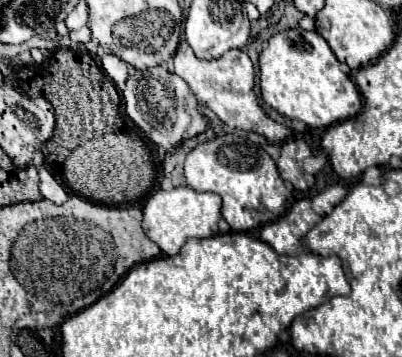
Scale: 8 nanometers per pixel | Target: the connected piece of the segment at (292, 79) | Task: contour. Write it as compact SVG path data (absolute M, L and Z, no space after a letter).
M285 29L275 33L259 55L259 73L261 99L265 105L313 129L325 129L333 123L351 119L363 107L355 83L341 69L327 41L317 31Z

